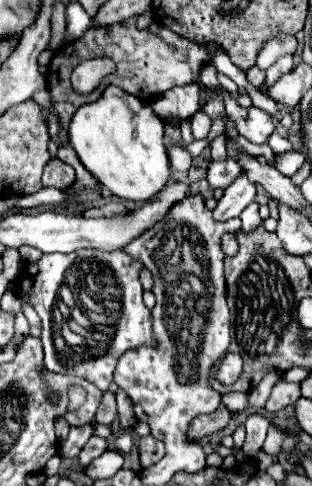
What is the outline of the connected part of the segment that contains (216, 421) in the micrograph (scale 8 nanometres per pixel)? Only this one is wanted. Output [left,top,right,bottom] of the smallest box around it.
[188,404,230,440]

